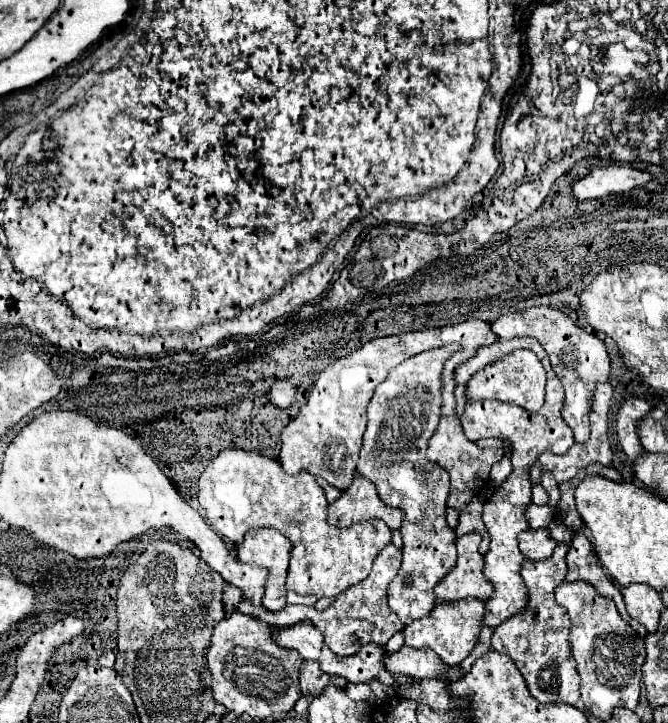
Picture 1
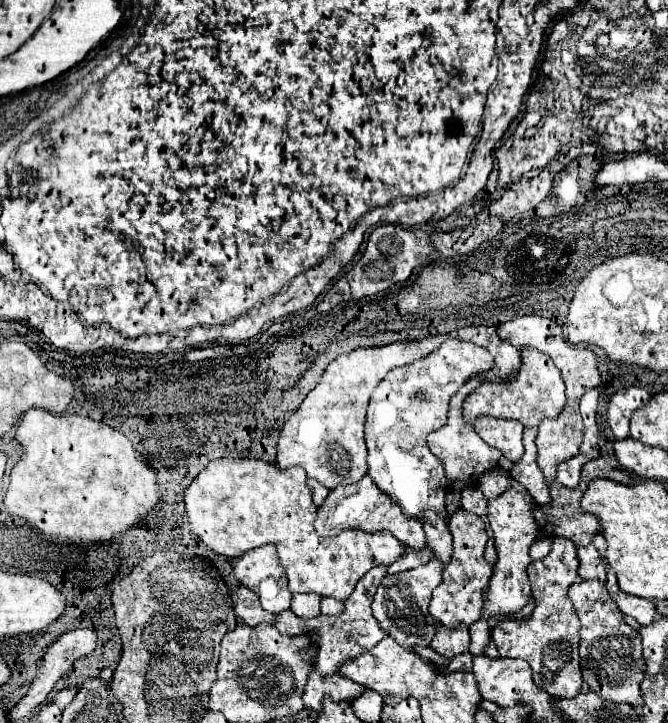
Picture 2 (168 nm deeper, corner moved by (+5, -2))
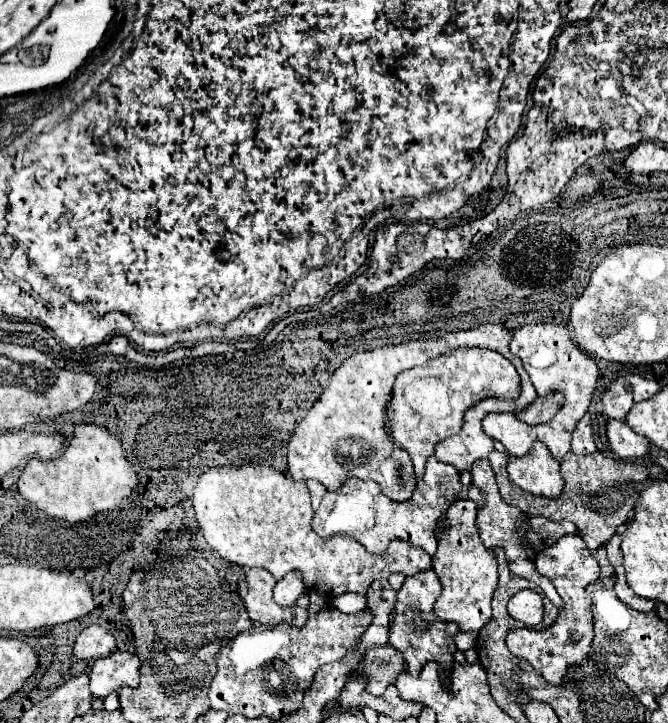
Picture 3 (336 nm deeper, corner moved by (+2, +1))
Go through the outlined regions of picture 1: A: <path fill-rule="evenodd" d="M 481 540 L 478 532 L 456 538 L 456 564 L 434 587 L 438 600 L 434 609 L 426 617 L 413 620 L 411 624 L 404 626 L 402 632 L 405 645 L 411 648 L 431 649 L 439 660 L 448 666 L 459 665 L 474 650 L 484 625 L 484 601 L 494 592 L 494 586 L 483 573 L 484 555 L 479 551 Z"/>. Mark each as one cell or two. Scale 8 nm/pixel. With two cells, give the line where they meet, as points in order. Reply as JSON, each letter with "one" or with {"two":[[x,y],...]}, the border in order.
{"A":{"two":[[438,602],[443,600],[453,601],[469,596],[479,598],[483,602]]}}

